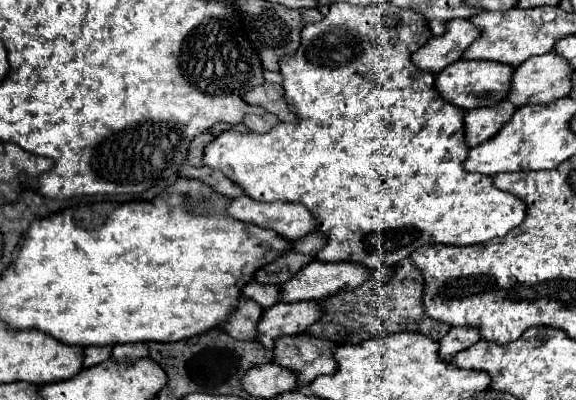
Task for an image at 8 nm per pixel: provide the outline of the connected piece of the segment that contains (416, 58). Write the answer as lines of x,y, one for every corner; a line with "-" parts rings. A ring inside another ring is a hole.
451,19
451,23
445,23
445,33
441,37
431,37
411,55
411,61
415,67
435,75
453,61
461,59
461,53
469,47
469,43
473,43
473,39
477,39
477,35
477,27
469,21

